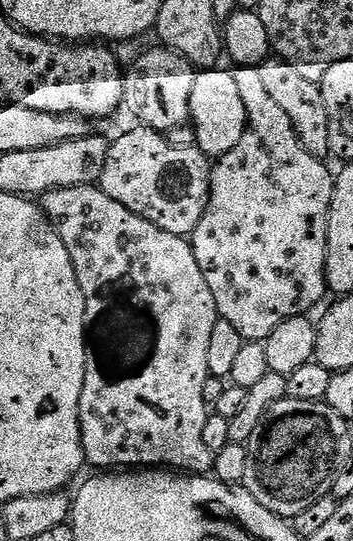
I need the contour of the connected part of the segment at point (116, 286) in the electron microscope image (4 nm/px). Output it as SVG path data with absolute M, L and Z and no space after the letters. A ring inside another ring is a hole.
M98 185L58 187L56 191L46 191L41 196L41 206L48 219L55 224L55 231L61 237L61 241L65 241L65 249L69 249L69 257L73 261L73 269L81 285L81 293L87 298L89 354L79 406L84 460L90 466L92 463L95 469L170 469L176 473L190 473L195 477L210 472L215 465L216 452L211 451L203 440L205 421L209 414L209 404L205 401L205 381L209 377L209 341L213 338L213 325L220 317L217 305L213 301L213 293L209 293L205 273L201 273L201 265L197 265L197 257L190 242L182 235L157 229L157 225L145 221L145 217L137 217L137 213L129 213L125 205L113 201L113 197L109 197Z

